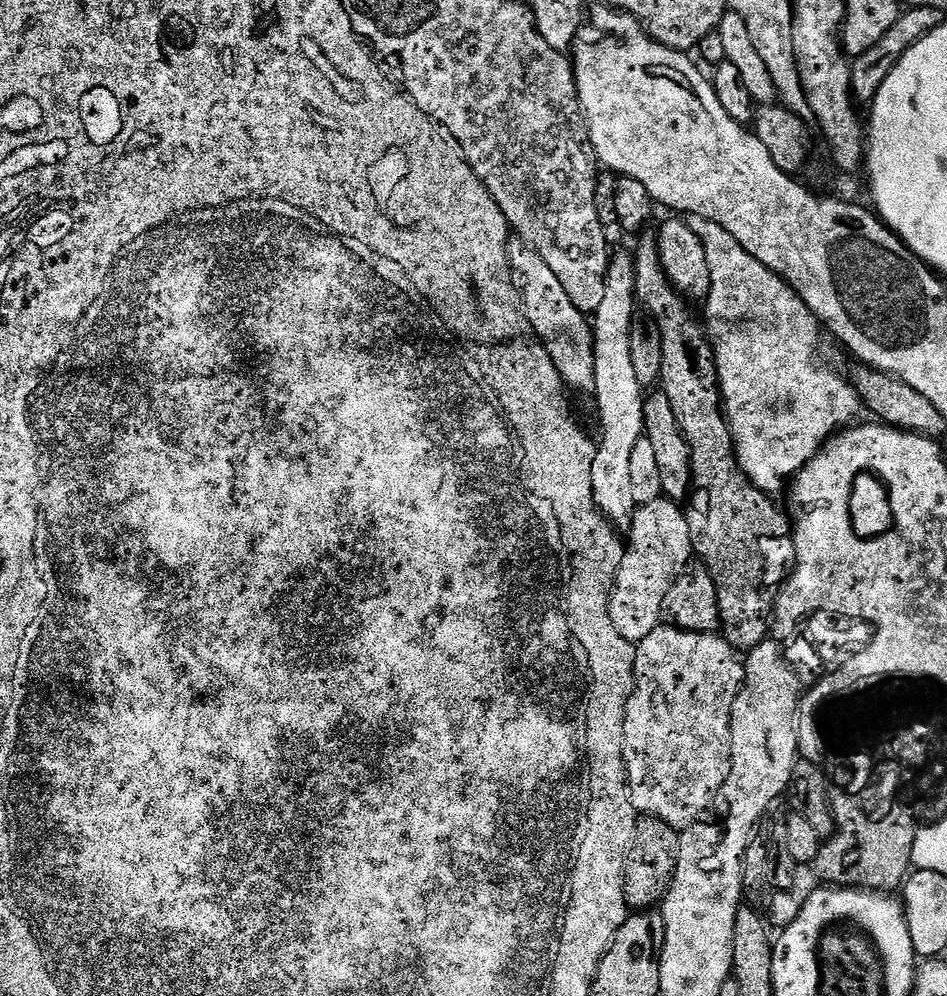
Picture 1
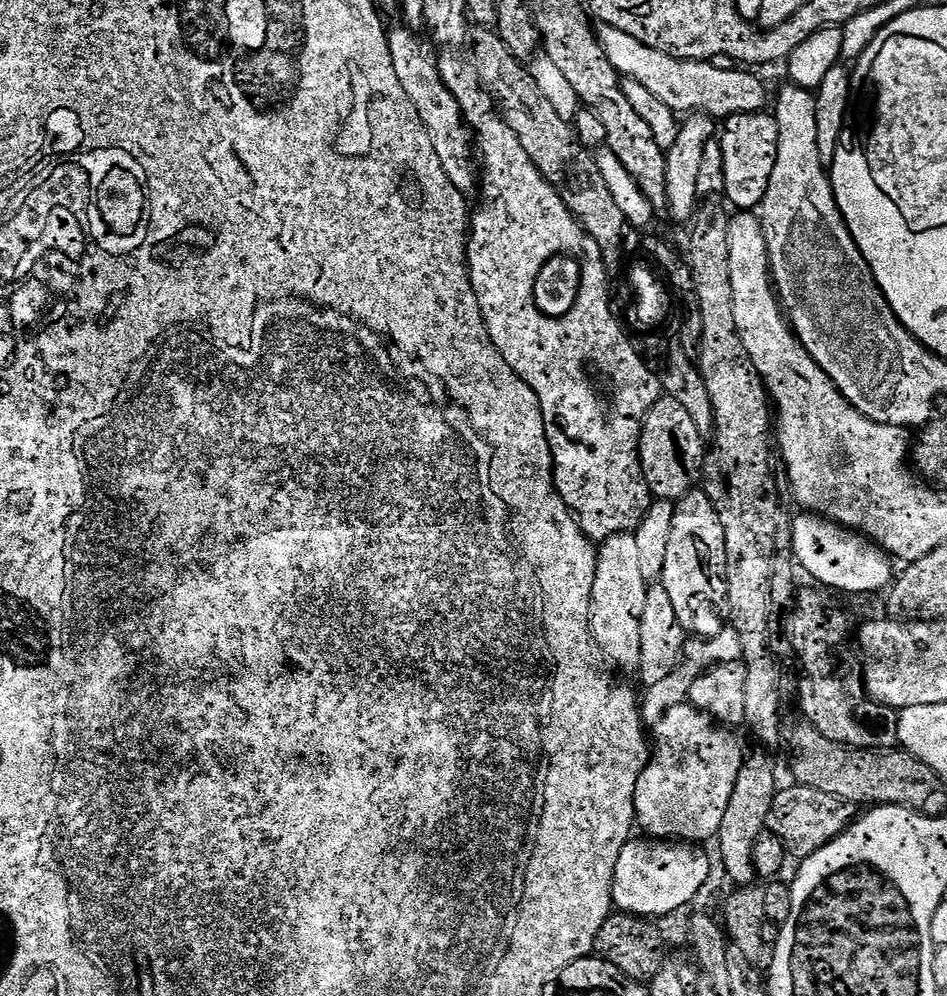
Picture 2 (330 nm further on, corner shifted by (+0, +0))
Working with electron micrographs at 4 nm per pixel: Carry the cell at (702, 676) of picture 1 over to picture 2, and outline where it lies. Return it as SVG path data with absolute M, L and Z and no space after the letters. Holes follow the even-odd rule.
M685 702L674 706L670 710L666 710L661 720L654 725L654 732L656 732L656 744L654 740L654 747L650 752L650 759L648 765L642 770L642 774L638 778L638 786L634 790L634 810L636 811L635 823L640 824L645 828L649 837L657 840L671 840L673 842L704 842L700 840L708 840L719 837L720 827L722 826L722 817L726 814L726 806L730 804L730 794L734 794L734 782L738 782L738 774L744 765L744 758L746 749L740 745L740 740L735 736L735 731L729 730L724 726L717 726L712 717L700 712L698 709L692 707L691 703Z

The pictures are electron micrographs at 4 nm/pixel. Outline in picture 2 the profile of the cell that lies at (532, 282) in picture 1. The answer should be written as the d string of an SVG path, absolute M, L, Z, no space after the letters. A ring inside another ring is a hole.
M407 26L399 27L389 27L387 29L390 62L394 62L394 70L398 74L398 82L402 82L402 90L406 90L410 102L414 102L414 110L418 110L418 118L422 118L422 122L434 142L434 150L438 150L438 158L442 162L442 170L446 170L446 178L450 178L450 182L454 182L454 186L460 192L471 194L475 188L476 191L478 188L478 172L477 169L476 172L472 169L471 160L471 156L474 156L474 137L468 125L464 123L464 115L454 98L454 94L450 94L450 90L442 82L437 61L433 57L431 60L424 53L424 48L420 45L419 38L416 37L419 35L413 29Z

